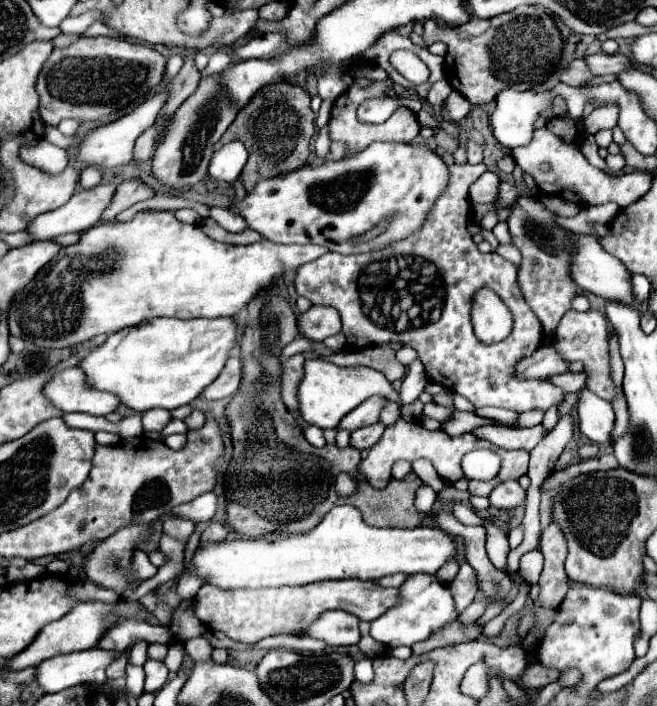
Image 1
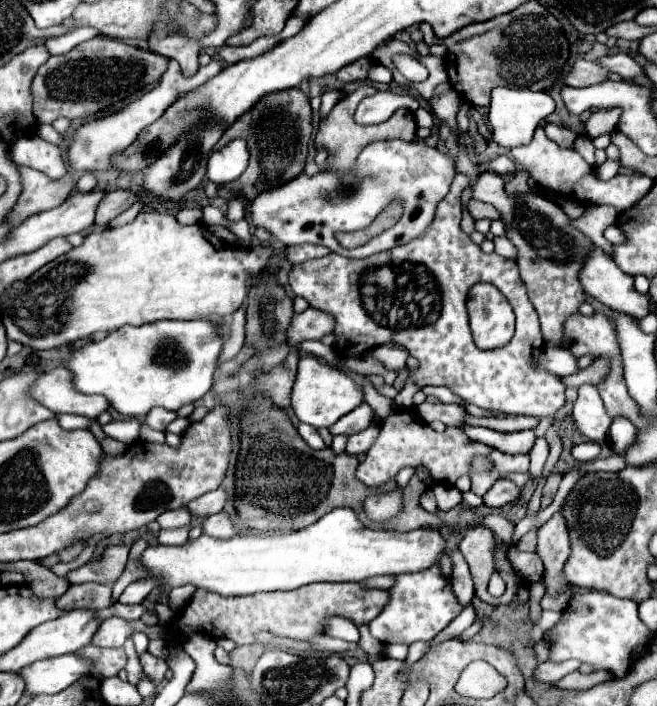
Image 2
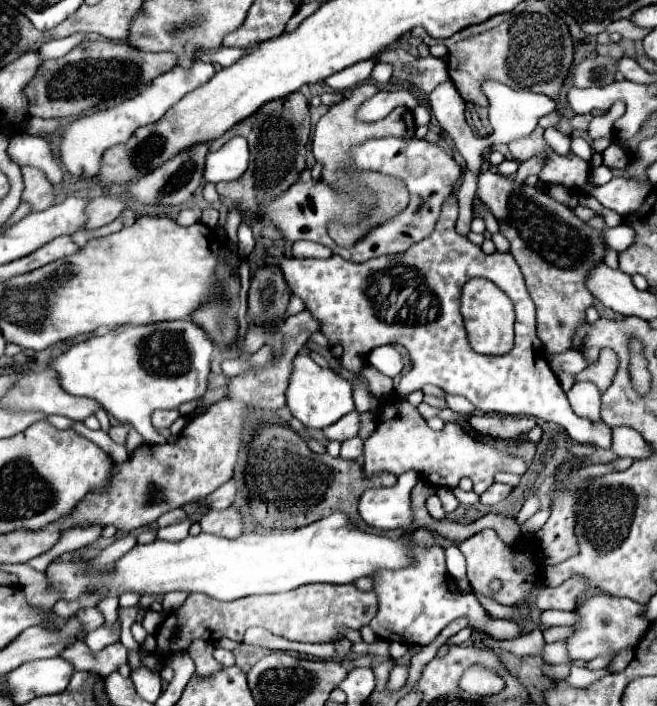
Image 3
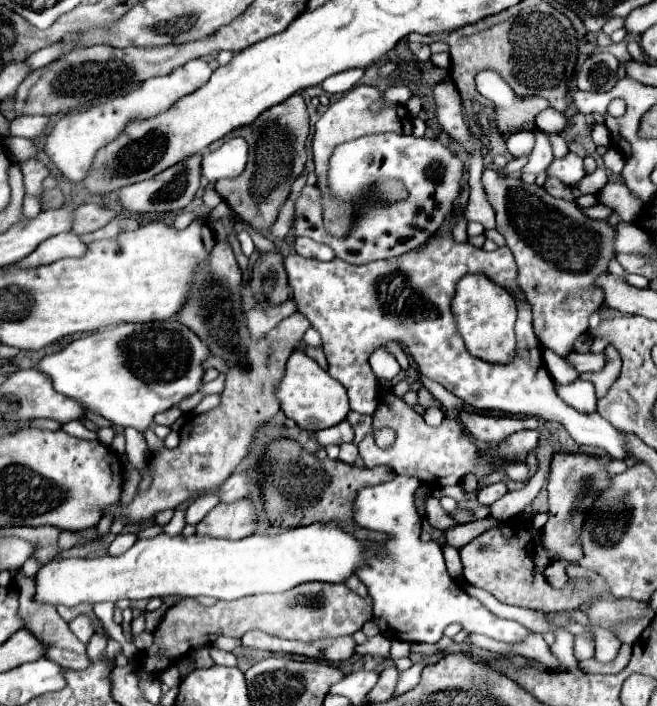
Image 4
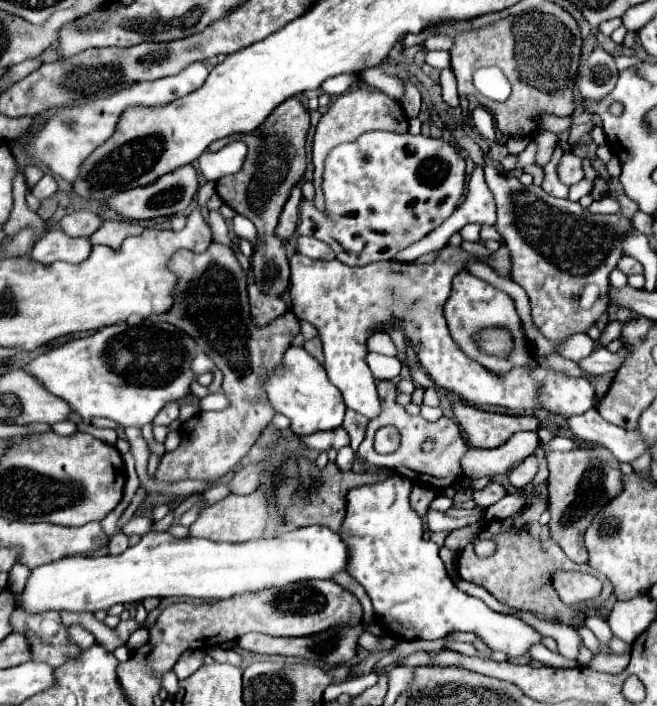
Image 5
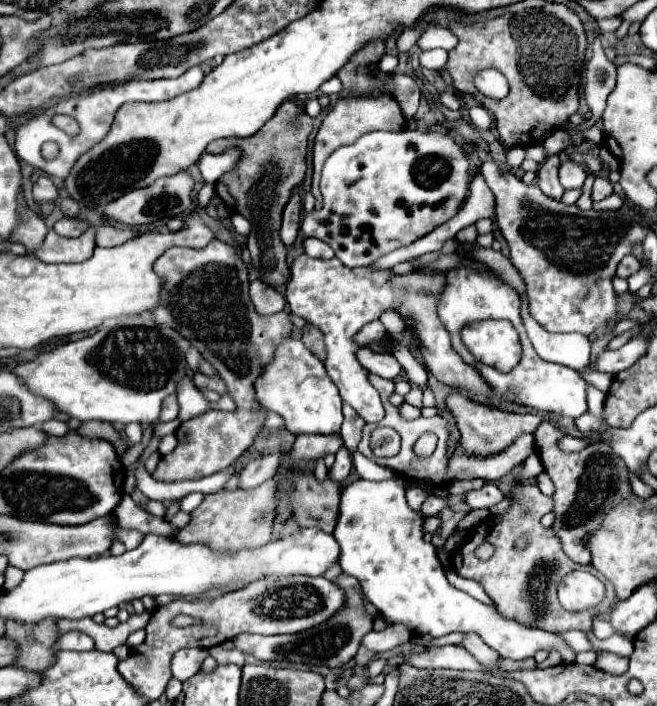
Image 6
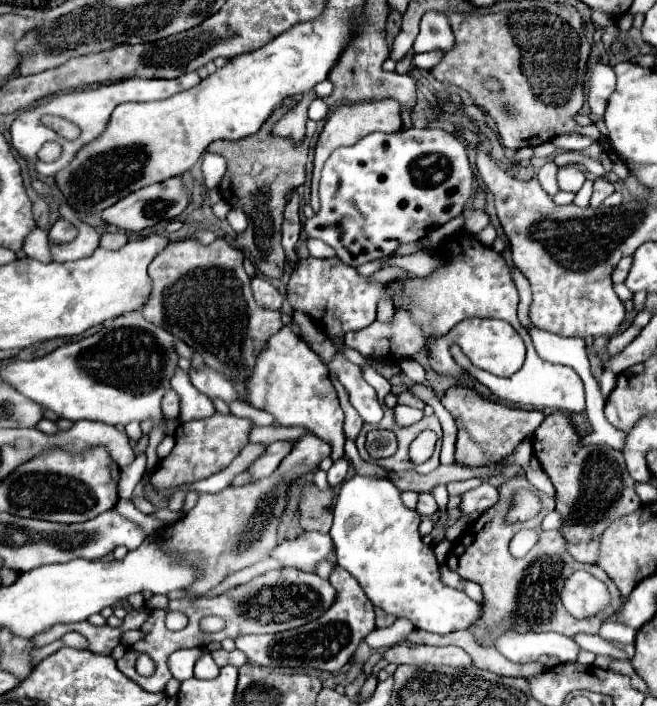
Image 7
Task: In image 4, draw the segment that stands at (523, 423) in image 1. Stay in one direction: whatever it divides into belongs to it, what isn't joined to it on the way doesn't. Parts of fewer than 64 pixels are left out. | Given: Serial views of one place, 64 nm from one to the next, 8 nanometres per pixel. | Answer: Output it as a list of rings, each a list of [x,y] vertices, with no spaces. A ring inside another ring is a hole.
[[[460,410],[460,422],[466,426],[468,434],[478,442],[494,444],[506,440],[510,434],[520,430],[538,428],[538,420],[534,416],[528,418],[512,418],[512,416],[488,416],[478,412]]]

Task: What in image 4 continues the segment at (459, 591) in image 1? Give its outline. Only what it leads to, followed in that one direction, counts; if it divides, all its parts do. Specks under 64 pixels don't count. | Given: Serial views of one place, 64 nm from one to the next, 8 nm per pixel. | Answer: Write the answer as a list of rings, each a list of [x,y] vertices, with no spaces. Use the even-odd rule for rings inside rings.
[[[444,546],[442,552],[444,552],[444,560],[446,560],[448,574],[450,574],[454,580],[462,580],[462,562],[460,562],[458,550],[452,548],[452,546]]]

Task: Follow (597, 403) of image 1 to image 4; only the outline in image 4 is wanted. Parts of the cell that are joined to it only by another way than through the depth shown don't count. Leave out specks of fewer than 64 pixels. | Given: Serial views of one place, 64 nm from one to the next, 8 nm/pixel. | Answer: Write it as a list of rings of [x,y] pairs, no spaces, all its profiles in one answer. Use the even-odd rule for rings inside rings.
[[[574,380],[570,384],[558,384],[556,382],[556,392],[558,396],[574,410],[578,412],[594,412],[596,410],[596,394],[594,394],[594,386],[592,382],[586,380]]]

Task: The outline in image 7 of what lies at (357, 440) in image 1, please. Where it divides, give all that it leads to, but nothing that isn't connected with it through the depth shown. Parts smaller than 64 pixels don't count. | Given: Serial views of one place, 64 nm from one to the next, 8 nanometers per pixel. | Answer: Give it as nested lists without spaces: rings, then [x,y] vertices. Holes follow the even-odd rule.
[[[346,458],[336,460],[336,462],[332,464],[332,468],[328,470],[328,484],[330,484],[332,488],[336,488],[338,484],[344,482],[346,474],[348,474],[348,460],[346,460]]]

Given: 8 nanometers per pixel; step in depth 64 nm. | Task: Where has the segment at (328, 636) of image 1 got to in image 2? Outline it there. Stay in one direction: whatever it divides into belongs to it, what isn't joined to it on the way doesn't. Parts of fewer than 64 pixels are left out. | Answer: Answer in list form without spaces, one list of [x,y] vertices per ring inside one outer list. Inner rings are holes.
[[[330,618],[326,620],[326,634],[342,638],[346,642],[358,642],[358,628],[344,618]]]

